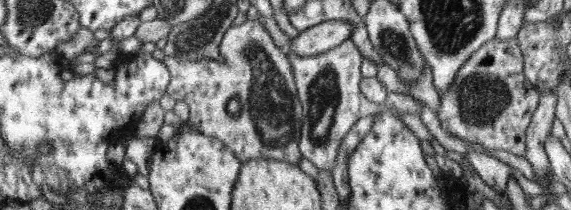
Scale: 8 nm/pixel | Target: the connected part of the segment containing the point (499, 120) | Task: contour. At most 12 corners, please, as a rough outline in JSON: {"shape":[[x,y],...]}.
{"shape":[[516,37],[491,39],[440,95],[441,127],[526,152],[539,89]]}

